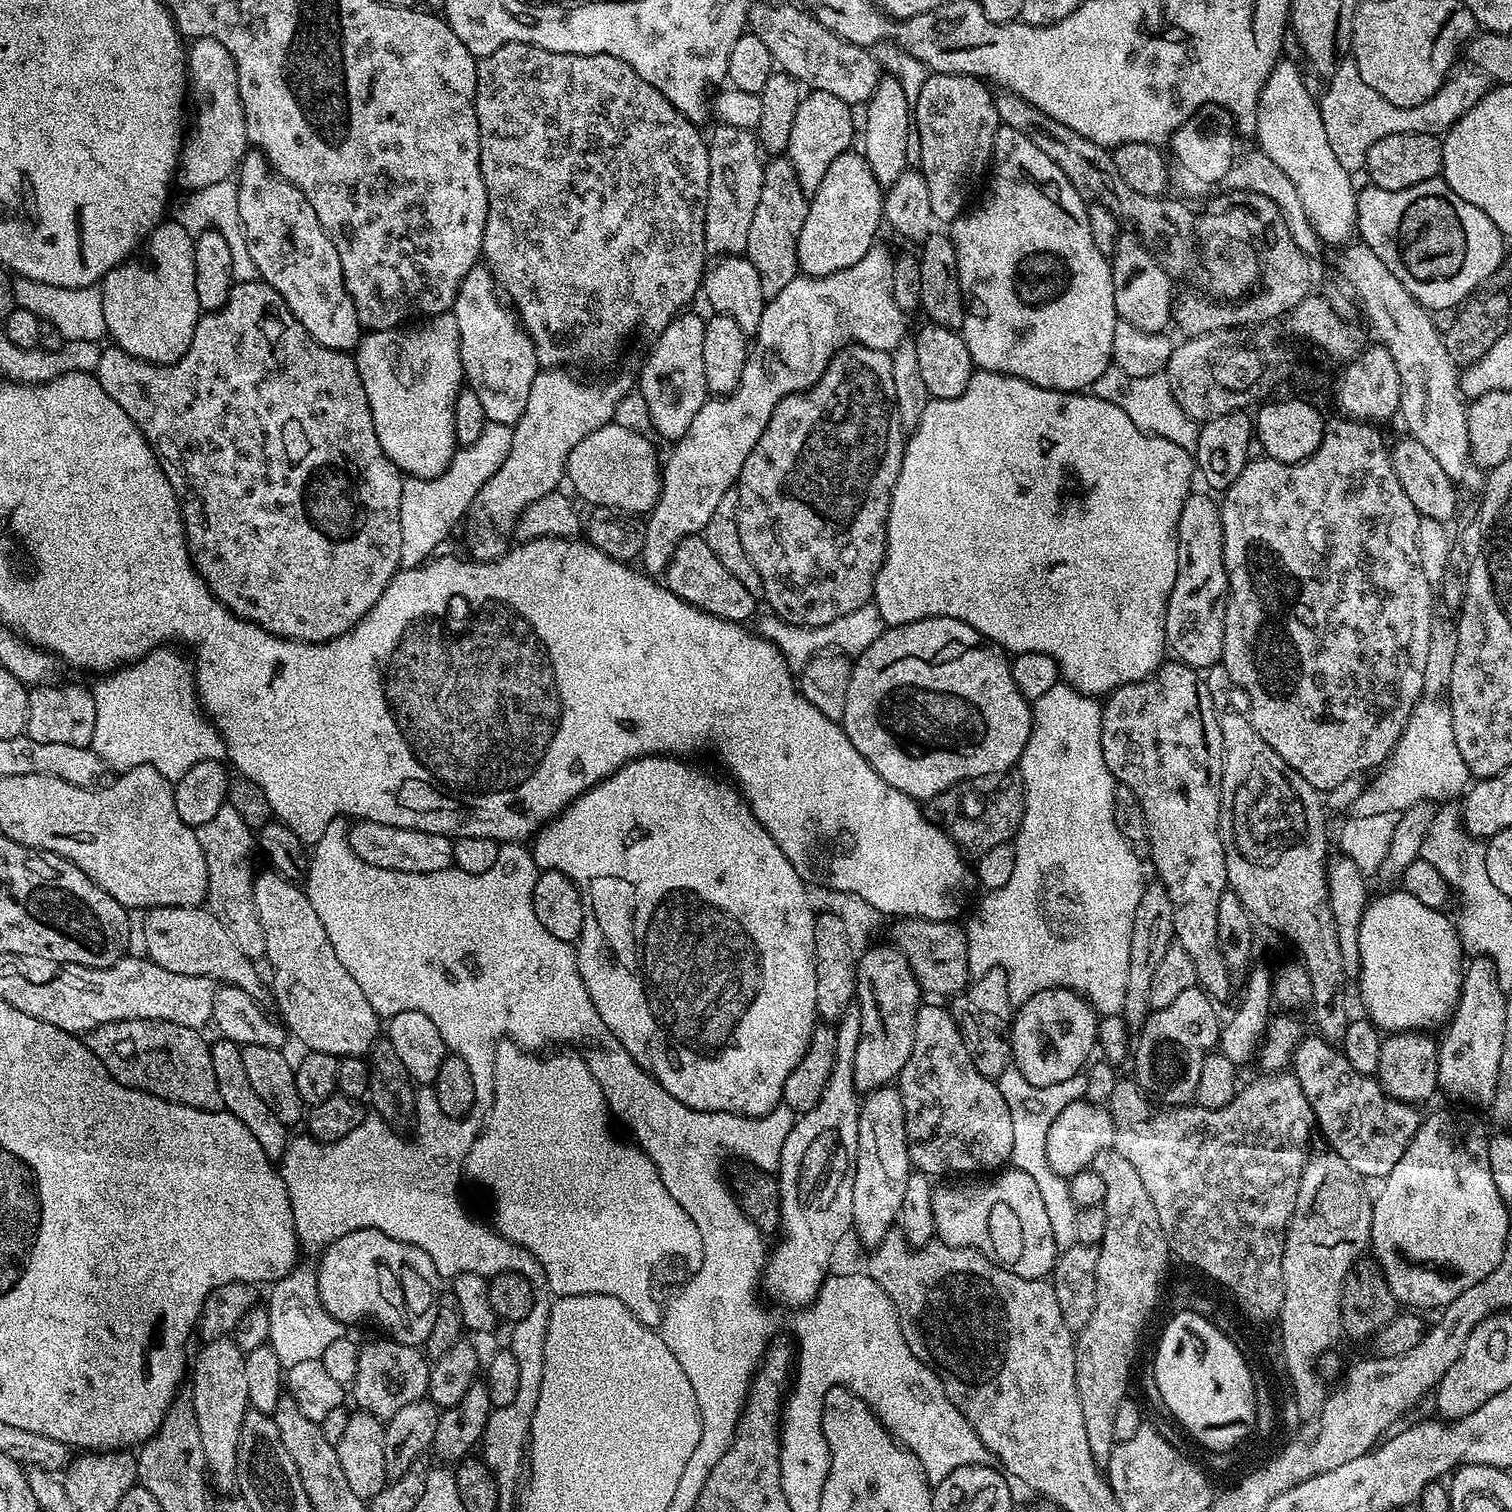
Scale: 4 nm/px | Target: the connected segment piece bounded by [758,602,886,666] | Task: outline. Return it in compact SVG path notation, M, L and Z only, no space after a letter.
M874 602L863 604L854 614L846 614L821 628L802 628L799 624L788 624L775 614L767 614L760 620L759 635L775 646L792 666L803 666L815 654L832 649L845 654L859 654L868 649L885 630L884 619Z

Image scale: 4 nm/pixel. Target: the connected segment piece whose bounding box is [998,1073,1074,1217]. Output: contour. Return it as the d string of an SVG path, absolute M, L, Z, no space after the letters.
M1003 1073L998 1077L1000 1093L1014 1122L1014 1150L1012 1151L1011 1163L1019 1171L1030 1174L1030 1178L1034 1178L1034 1182L1042 1194L1042 1202L1048 1207L1049 1212L1053 1214L1061 1212L1062 1215L1071 1217L1074 1212L1074 1205L1069 1181L1060 1177L1051 1169L1046 1156L1046 1138L1051 1123L1066 1106L1074 1103L1074 1099L1072 1096L1028 1096L1029 1084L1030 1082L1026 1082L1026 1078L1012 1080L1012 1076L1005 1076Z

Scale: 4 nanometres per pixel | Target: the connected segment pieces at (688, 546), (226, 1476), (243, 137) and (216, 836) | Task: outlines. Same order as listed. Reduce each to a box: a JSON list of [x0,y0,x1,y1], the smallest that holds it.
[[662,534,758,622],[190,1339,250,1493],[178,39,250,190],[195,803,264,961]]

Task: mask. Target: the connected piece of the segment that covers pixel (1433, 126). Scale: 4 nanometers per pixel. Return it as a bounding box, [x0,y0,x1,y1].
[1318,58,1490,174]

